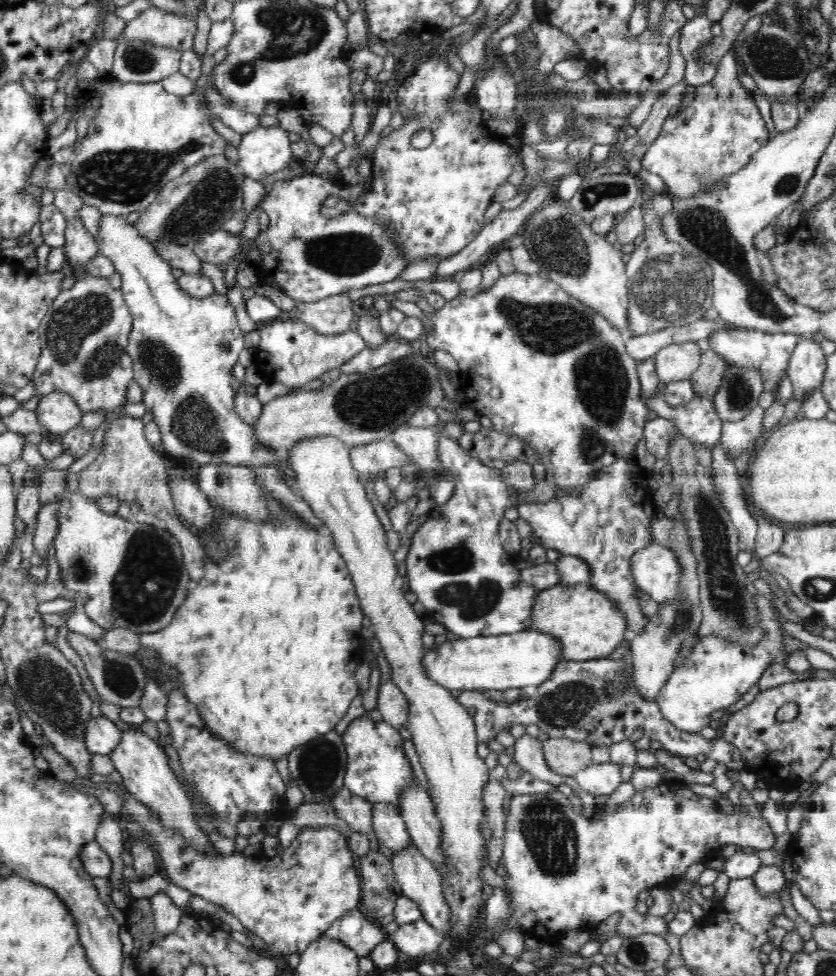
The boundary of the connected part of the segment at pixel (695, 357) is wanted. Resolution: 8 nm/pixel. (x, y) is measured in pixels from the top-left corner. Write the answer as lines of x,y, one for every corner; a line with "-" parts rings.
699,342
675,343
662,348
654,356
659,380
668,384
689,379
700,367
703,349

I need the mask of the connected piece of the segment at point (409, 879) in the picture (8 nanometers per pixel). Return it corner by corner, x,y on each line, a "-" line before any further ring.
414,842
400,852
394,852
391,860
395,878
400,883
403,895
413,900
420,908
422,919
428,921
438,933
448,935
450,927
450,905
444,900
442,893
443,878
432,862
424,857

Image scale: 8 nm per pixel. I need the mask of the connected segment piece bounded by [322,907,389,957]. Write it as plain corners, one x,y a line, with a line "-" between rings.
360,907
334,921
322,936
348,946
359,957
369,956
375,947
389,938
381,925
368,919

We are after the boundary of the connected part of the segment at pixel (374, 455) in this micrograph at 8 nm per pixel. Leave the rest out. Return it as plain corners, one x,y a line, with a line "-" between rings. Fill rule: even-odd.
384,439
374,442
370,442
365,445
358,445
350,448
350,461
352,461
352,467
354,471
358,472
358,478
364,485
368,481
376,481
378,474
388,471
390,468
402,468
412,462
412,459
408,457
402,451
402,449
392,440

